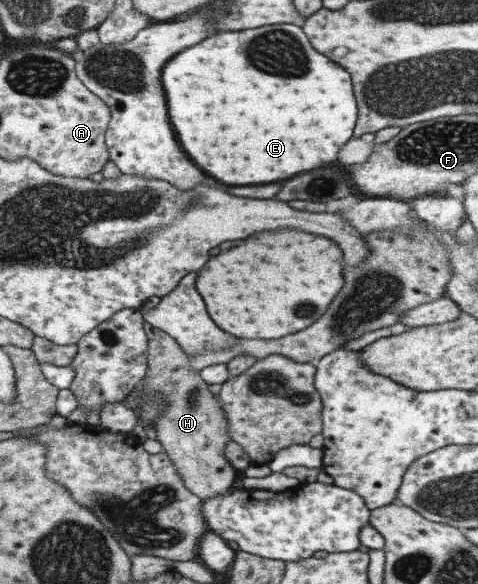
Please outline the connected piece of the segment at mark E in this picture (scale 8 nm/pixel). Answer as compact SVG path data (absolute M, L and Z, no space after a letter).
M300 23L296 24L269 24L259 28L247 28L243 31L235 32L219 32L211 38L201 40L199 44L193 44L189 48L185 48L183 52L175 54L169 62L163 65L161 70L161 86L165 92L165 100L167 100L167 114L169 114L169 122L175 130L175 136L183 148L183 152L195 162L195 166L199 164L199 168L203 172L207 172L211 178L229 184L229 186L249 186L249 184L267 184L267 182L275 182L279 178L289 178L297 172L303 170L313 170L323 166L325 162L335 160L339 148L347 142L347 138L351 136L353 124L355 124L355 116L357 116L357 108L355 108L355 98L351 92L351 84L349 84L349 74L339 68L337 64L333 64L331 60L327 60L325 56L313 52L313 48L309 46L307 38L301 31Z

